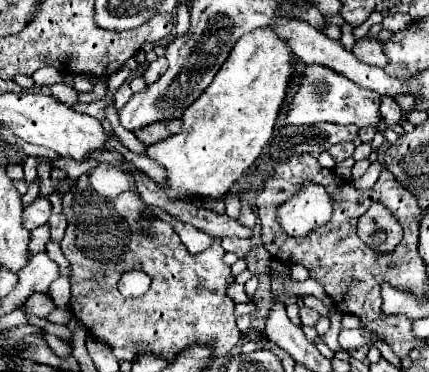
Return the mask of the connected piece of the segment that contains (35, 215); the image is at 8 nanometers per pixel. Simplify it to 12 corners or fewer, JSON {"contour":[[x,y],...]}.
{"contour":[[36,198],[24,206],[26,230],[46,224],[52,214],[48,198]]}

